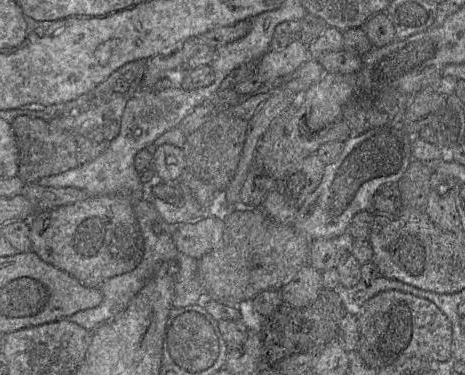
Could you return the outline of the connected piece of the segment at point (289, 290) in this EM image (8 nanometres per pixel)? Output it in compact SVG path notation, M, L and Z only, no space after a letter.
M306 264L280 289L280 293L285 304L303 308L315 301L321 289L321 272Z

